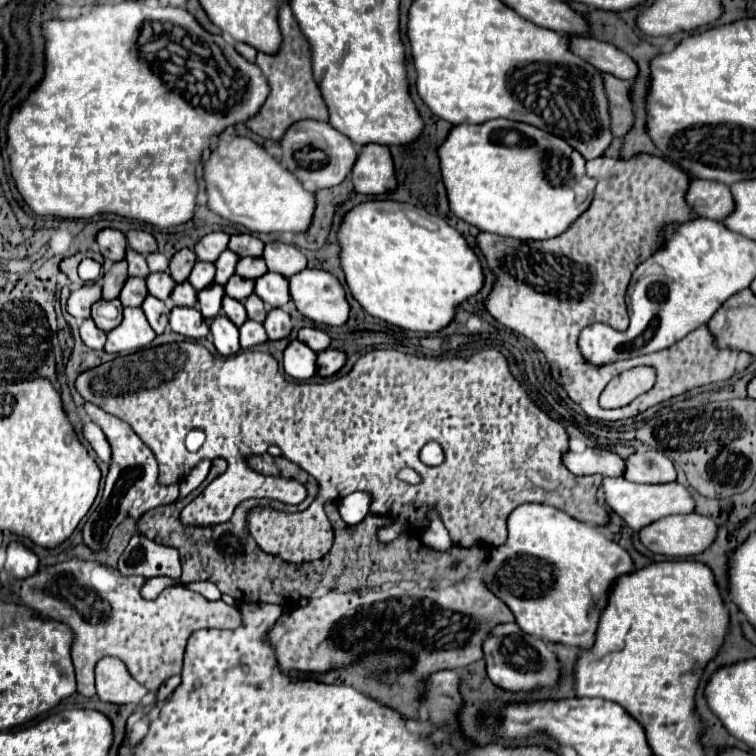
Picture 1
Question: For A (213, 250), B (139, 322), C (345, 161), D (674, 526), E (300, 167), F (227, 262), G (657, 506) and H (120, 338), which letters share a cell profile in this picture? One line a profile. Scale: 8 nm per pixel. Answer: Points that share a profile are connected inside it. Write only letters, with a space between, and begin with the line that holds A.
A
B H
C E
D
F
G

